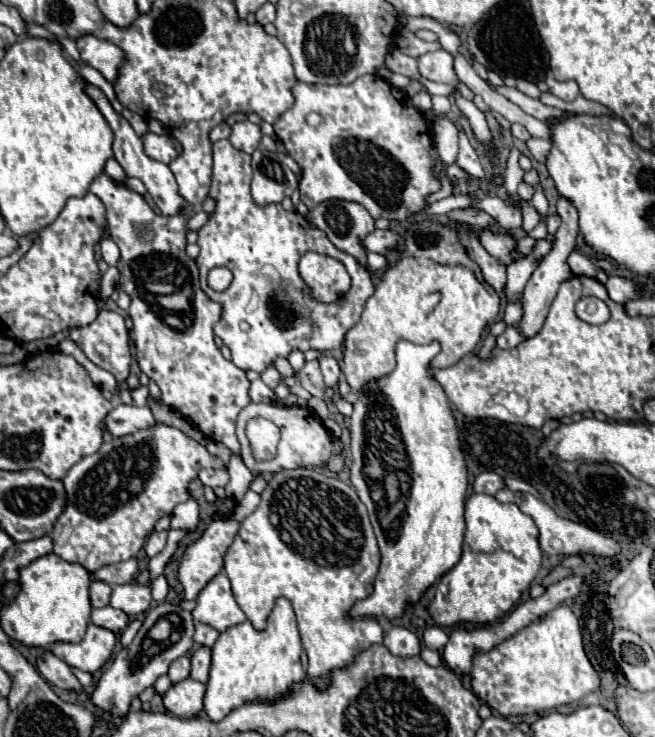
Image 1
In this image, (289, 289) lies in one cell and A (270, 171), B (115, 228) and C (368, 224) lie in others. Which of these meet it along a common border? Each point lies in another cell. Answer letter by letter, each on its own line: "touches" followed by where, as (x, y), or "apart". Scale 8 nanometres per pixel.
A: touches (249, 188)
B: touches (208, 295)
C: touches (335, 245)

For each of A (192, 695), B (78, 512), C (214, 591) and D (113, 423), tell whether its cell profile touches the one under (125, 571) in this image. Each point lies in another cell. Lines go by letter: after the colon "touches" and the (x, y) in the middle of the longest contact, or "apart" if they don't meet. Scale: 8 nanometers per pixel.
A: apart
B: touches (114, 563)
C: apart
D: apart

